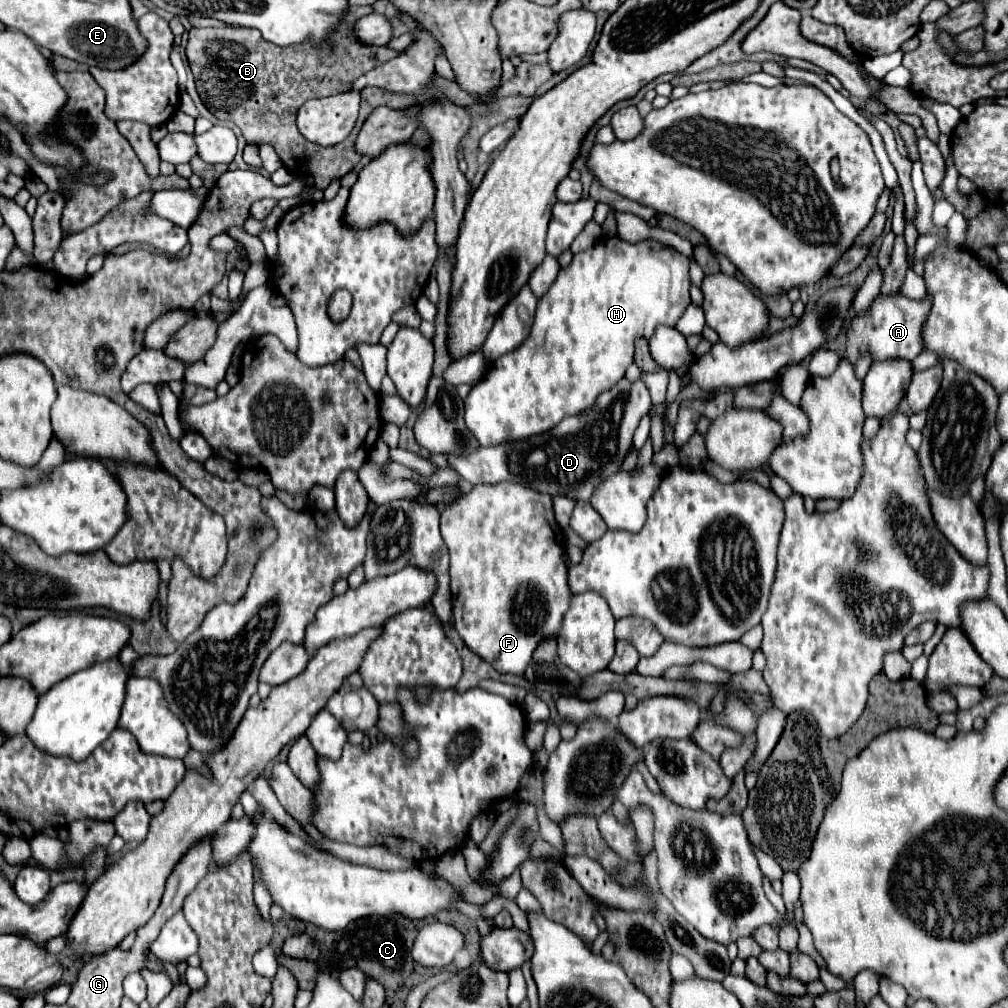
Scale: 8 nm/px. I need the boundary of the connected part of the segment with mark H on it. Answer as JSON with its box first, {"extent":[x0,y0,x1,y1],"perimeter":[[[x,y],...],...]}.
{"extent":[464,237,690,447],"perimeter":[[[610,237],[574,255],[570,267],[558,273],[554,285],[538,301],[530,337],[516,351],[496,359],[484,379],[472,385],[464,399],[464,423],[482,447],[492,447],[502,441],[520,441],[536,433],[546,433],[564,417],[588,409],[600,393],[624,377],[626,367],[634,361],[636,335],[650,337],[656,325],[674,327],[690,305],[688,289],[688,257],[652,239],[632,245],[618,237]]]}

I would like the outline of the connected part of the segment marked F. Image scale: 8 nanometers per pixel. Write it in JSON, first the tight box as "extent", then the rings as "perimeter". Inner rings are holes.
{"extent":[440,481,570,675],"perimeter":[[[504,481],[500,485],[476,485],[470,493],[466,493],[464,497],[460,497],[456,501],[456,505],[450,505],[442,511],[440,517],[440,531],[442,537],[448,545],[450,551],[450,587],[452,587],[452,605],[454,605],[454,617],[456,617],[456,631],[462,637],[462,641],[466,643],[466,647],[476,653],[478,657],[482,657],[484,661],[488,661],[496,671],[500,673],[514,673],[514,675],[522,675],[526,665],[532,659],[534,649],[538,647],[538,643],[546,637],[546,635],[556,635],[562,623],[562,617],[568,609],[568,601],[570,601],[570,589],[568,589],[568,569],[564,563],[564,541],[562,541],[562,529],[558,527],[556,519],[554,519],[554,511],[552,511],[552,497],[548,497],[546,493],[536,493],[534,489],[528,489],[526,485],[520,483],[512,483],[512,481]]]}

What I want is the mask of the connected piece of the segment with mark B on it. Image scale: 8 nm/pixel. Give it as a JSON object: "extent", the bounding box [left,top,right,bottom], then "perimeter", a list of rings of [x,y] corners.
{"extent":[186,7,400,191],"perimeter":[[[368,7],[348,9],[346,21],[338,27],[340,31],[334,33],[336,41],[332,41],[332,47],[324,49],[322,53],[320,51],[316,53],[314,47],[310,49],[308,43],[292,47],[272,45],[260,35],[258,29],[250,27],[190,29],[186,57],[196,79],[198,95],[214,117],[218,117],[220,121],[234,121],[248,143],[254,145],[270,143],[280,155],[284,167],[292,175],[296,177],[312,175],[316,179],[316,187],[324,191],[332,177],[346,175],[362,159],[362,155],[356,153],[354,147],[358,129],[366,121],[368,113],[382,103],[382,99],[378,101],[370,99],[368,105],[362,105],[358,125],[350,133],[348,145],[320,147],[302,137],[302,161],[300,161],[300,131],[296,127],[296,111],[304,101],[350,91],[354,79],[368,73],[376,65],[400,55],[398,51],[388,47],[364,45],[352,35],[352,25],[358,21],[358,17],[364,15],[370,15]]]}

